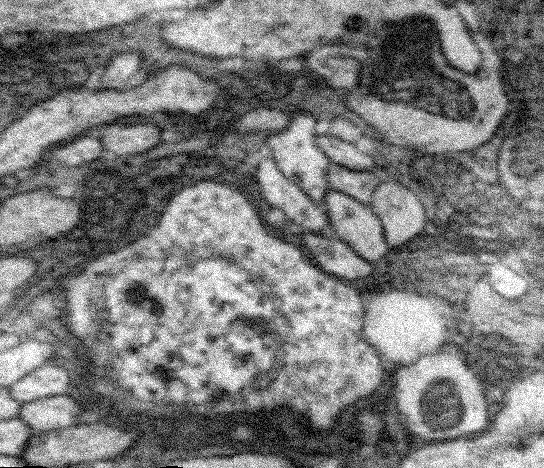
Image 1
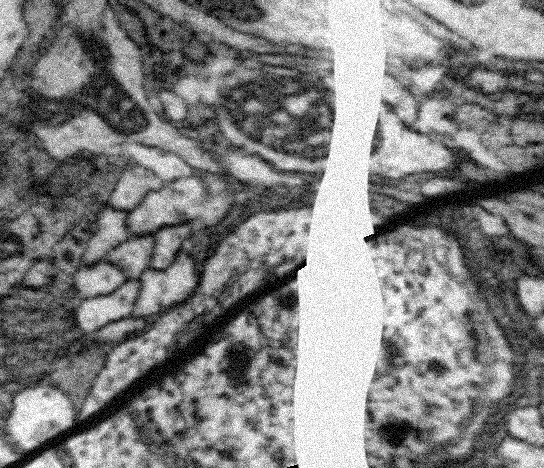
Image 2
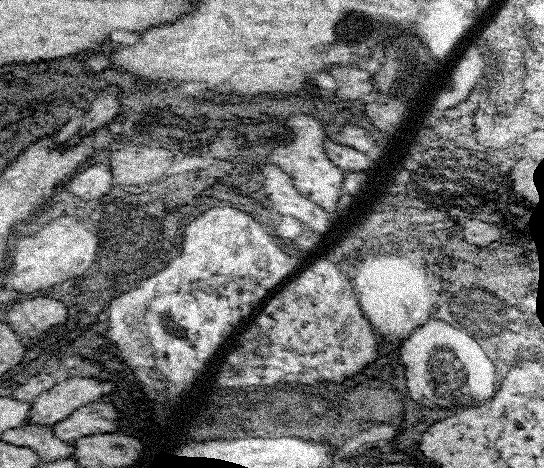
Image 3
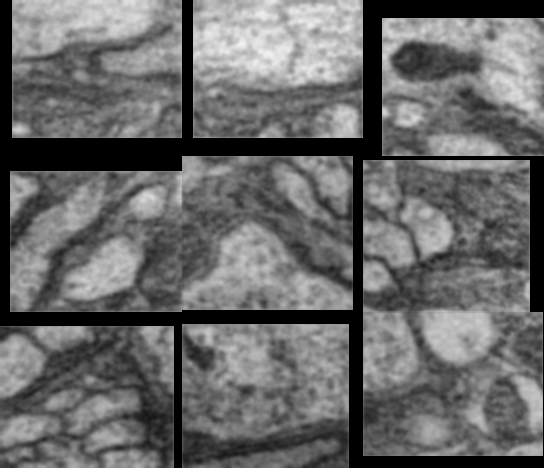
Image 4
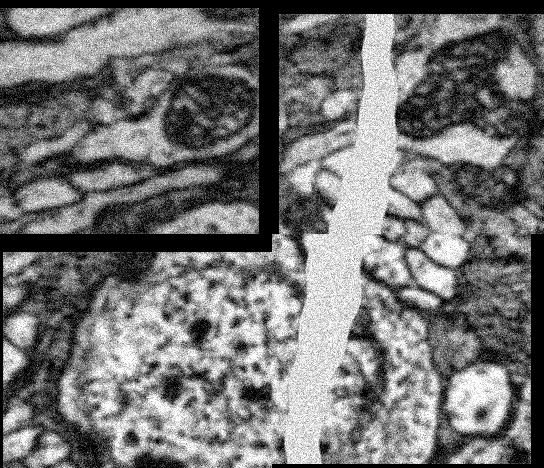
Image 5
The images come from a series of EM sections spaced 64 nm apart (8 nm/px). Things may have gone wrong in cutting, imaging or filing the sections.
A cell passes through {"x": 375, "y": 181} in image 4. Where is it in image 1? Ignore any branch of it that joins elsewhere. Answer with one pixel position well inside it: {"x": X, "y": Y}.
{"x": 355, "y": 184}

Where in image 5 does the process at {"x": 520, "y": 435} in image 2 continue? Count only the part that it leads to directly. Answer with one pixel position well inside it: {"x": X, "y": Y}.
{"x": 52, "y": 450}

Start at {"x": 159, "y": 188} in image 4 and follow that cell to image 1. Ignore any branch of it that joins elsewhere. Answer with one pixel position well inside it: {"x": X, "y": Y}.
{"x": 82, "y": 152}

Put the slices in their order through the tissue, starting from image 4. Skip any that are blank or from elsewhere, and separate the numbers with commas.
4, 3, 1, 5, 2

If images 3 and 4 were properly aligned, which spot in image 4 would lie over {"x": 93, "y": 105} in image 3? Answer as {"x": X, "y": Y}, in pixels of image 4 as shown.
{"x": 149, "y": 95}

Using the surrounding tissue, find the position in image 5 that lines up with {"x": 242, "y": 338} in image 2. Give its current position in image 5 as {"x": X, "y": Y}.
{"x": 249, "y": 374}

